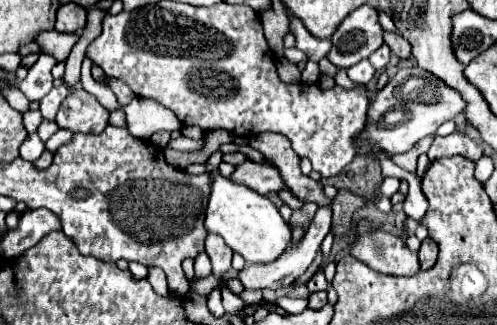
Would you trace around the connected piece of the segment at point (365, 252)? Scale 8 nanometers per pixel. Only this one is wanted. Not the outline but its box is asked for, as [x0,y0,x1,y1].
[352,221,420,275]

